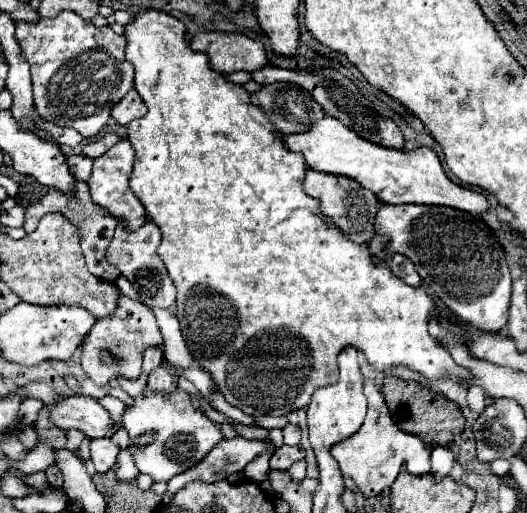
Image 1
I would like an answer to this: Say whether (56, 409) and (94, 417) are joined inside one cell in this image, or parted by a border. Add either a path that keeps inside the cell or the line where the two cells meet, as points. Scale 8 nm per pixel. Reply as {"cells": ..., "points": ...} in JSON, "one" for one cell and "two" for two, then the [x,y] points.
{"cells":"one","points":[[91,415]]}

